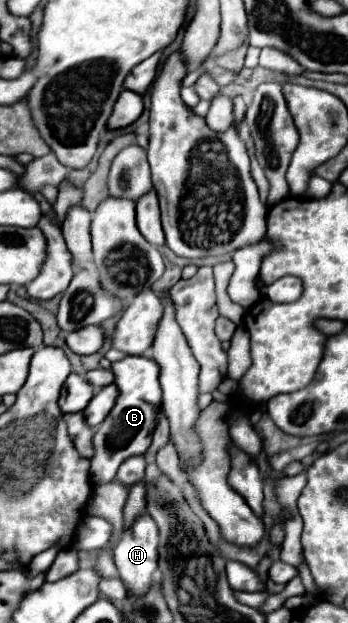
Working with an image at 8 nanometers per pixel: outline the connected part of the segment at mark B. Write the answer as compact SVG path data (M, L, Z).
M124 356L122 360L112 364L112 372L116 376L116 386L120 390L120 396L108 414L108 418L102 422L94 436L94 448L96 454L92 456L92 482L106 484L112 482L116 476L118 466L130 458L144 454L152 442L152 432L158 424L160 416L160 404L162 404L162 388L158 382L160 376L160 366L154 358L144 358L144 356Z

